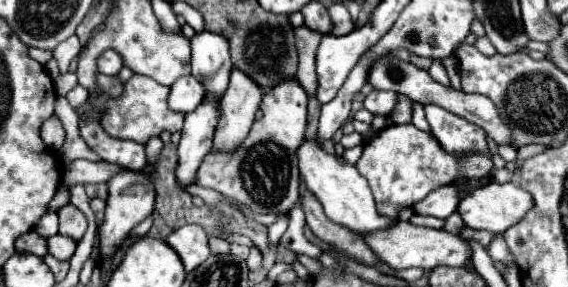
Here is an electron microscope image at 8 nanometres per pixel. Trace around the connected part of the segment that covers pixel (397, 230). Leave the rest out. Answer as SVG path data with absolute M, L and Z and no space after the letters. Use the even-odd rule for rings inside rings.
M398 221L396 227L384 229L384 231L372 231L372 235L364 235L360 233L360 237L364 239L364 243L368 243L368 247L372 249L372 253L378 255L378 259L382 259L384 263L388 263L394 271L402 271L408 267L420 267L420 269L434 269L440 265L446 267L460 267L466 265L466 261L470 259L472 251L468 247L468 243L452 233L446 231L436 231L436 229L426 229L426 227L418 227L412 225L410 221Z

